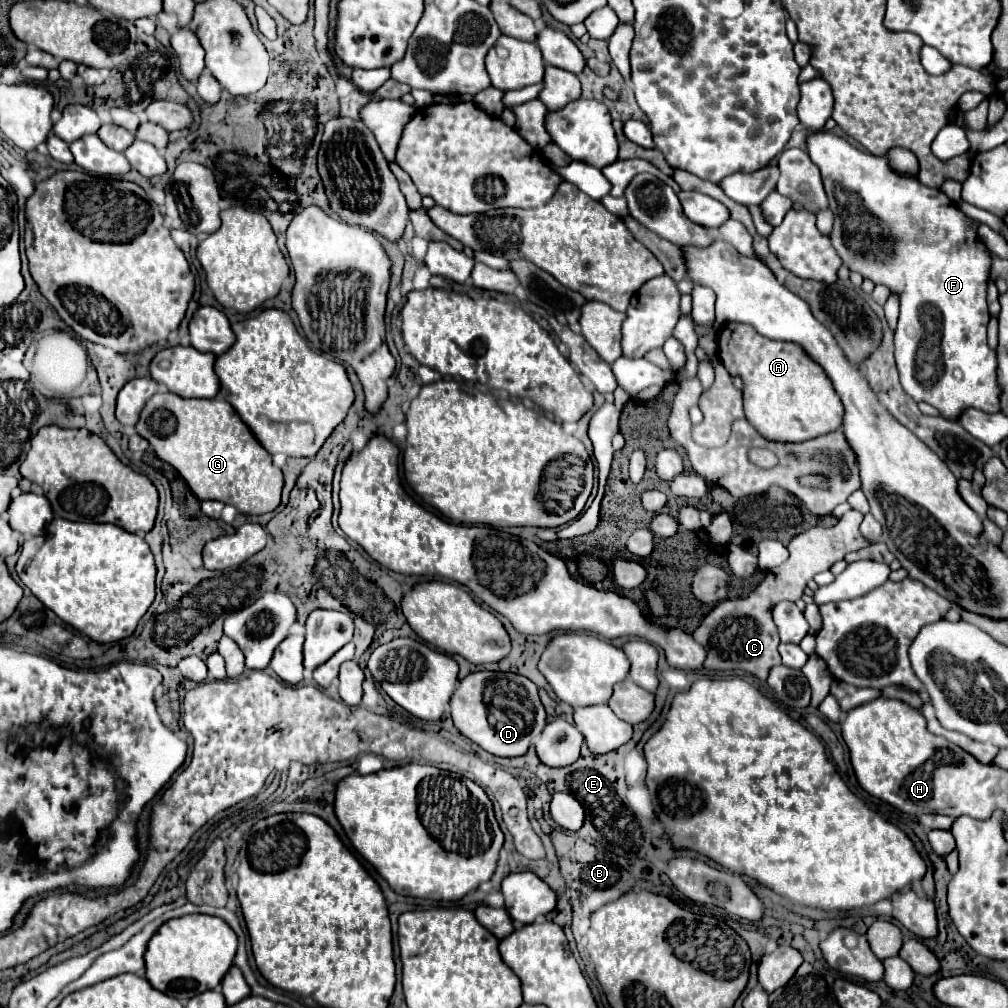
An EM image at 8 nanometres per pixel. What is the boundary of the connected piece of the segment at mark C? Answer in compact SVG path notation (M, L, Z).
M863 515L848 517L842 516L838 524L831 528L814 526L806 532L802 532L788 544L790 558L780 564L774 570L768 570L762 584L758 584L750 596L736 598L736 600L724 600L714 610L710 610L702 624L694 630L694 640L706 648L706 660L704 668L708 670L744 670L760 680L768 678L770 668L780 664L778 654L778 630L776 624L764 624L764 620L770 620L774 604L782 600L796 602L800 600L806 582L812 580L818 572L830 570L830 566L838 560L842 560L848 552L860 550L870 546L870 542L860 534L860 524Z

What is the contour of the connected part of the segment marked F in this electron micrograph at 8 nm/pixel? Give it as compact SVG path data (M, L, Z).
M810 132L806 138L806 150L812 158L812 162L820 168L824 188L828 194L828 204L834 210L834 230L832 230L832 244L836 252L840 254L842 262L854 270L860 272L864 278L870 278L874 284L886 284L890 290L898 292L900 296L900 318L896 328L896 364L900 372L900 384L902 388L916 400L916 402L928 402L932 404L940 416L946 420L958 420L964 410L976 408L988 414L1000 412L1000 384L998 384L998 358L996 350L988 348L986 344L986 324L990 320L988 308L986 308L986 280L990 276L990 252L980 242L976 232L970 228L970 220L960 212L960 208L942 192L936 188L928 188L916 180L916 156L912 152L904 152L904 148L896 148L896 152L888 152L888 156L872 156L868 152L862 152L854 148L846 138L836 136L832 132Z

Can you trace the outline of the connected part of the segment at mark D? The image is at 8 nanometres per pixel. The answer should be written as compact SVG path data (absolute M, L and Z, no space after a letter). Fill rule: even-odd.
M474 672L456 688L452 700L452 720L460 734L494 756L522 756L546 724L544 706L538 700L538 688L516 674Z

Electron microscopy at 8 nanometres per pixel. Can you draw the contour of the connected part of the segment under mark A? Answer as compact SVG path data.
M724 324L718 330L718 354L732 376L742 376L746 418L762 436L768 436L768 440L800 442L842 428L844 406L840 402L840 396L836 396L834 384L826 376L824 368L818 362L814 362L802 346L796 346L794 342L776 342L764 338L748 324Z

